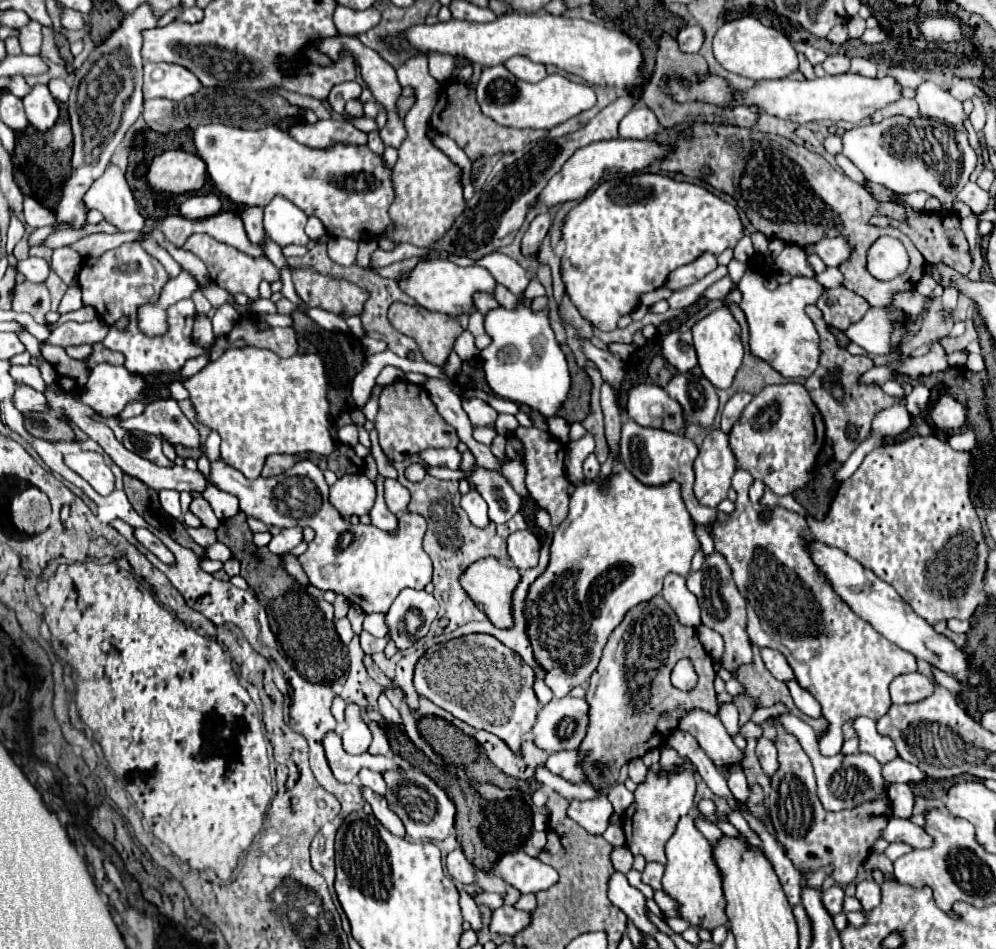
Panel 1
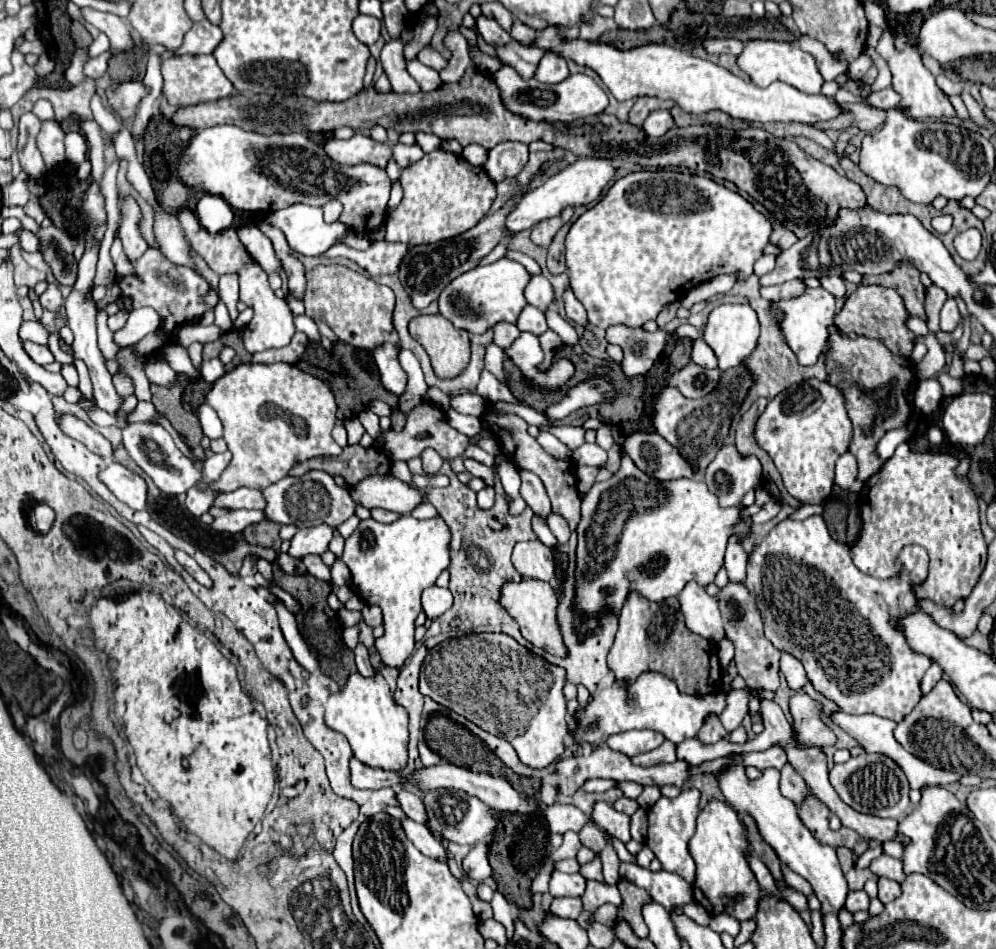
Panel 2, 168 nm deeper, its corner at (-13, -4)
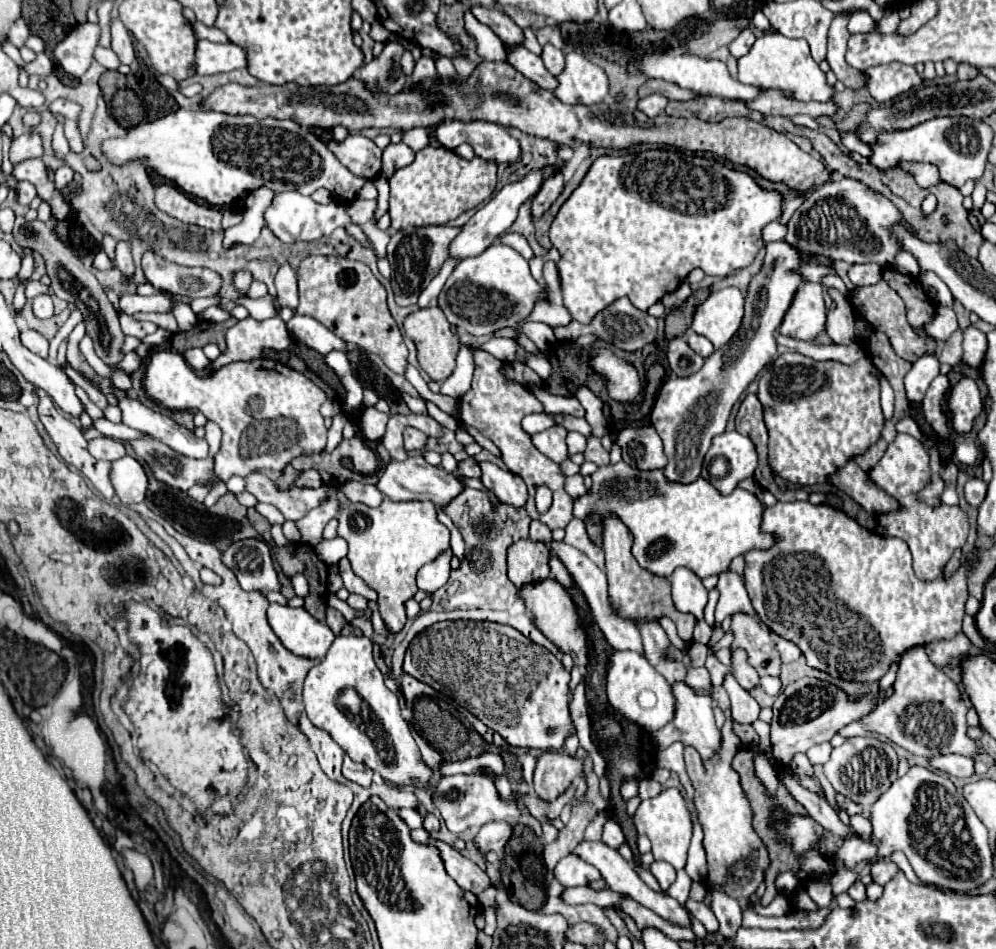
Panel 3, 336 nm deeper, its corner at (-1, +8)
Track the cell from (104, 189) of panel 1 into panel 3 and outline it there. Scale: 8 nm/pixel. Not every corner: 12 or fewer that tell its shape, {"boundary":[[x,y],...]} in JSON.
{"boundary":[[119,240],[115,264],[123,276],[133,276],[129,240]]}

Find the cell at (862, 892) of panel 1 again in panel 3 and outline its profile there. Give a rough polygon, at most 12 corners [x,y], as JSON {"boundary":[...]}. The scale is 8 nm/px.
{"boundary":[[893,862],[871,864],[873,882],[885,886],[899,868]]}

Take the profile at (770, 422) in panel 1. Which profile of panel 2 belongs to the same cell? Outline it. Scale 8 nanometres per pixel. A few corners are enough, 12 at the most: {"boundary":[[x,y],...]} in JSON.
{"boundary":[[817,378],[767,404],[755,438],[785,490],[821,504],[853,438]]}

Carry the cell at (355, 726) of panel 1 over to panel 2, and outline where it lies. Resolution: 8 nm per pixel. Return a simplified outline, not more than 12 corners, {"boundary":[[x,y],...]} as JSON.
{"boundary":[[351,674],[325,726],[371,768],[407,766],[409,714],[383,674]]}

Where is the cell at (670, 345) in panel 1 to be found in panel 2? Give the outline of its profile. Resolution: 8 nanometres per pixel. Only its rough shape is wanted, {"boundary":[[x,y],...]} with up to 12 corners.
{"boundary":[[703,338],[693,342],[691,360],[703,368],[717,368],[715,352]]}

